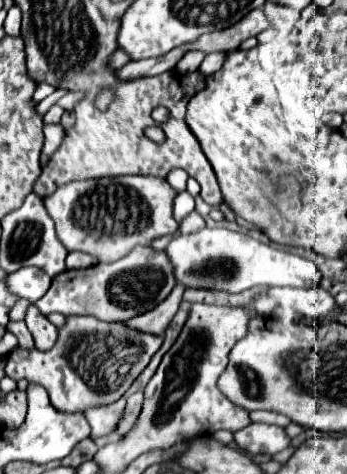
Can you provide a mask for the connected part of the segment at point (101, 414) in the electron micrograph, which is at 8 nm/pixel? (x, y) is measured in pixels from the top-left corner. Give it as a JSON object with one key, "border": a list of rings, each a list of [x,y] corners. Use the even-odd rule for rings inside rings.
{"border":[[[119,398],[113,404],[89,408],[89,412],[83,412],[83,416],[87,418],[93,436],[105,436],[105,434],[113,432],[113,428],[117,426],[123,410],[125,410],[125,398]]]}

